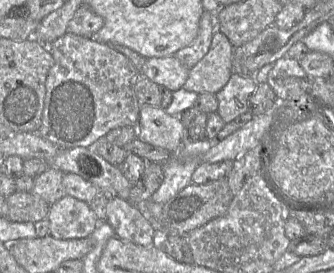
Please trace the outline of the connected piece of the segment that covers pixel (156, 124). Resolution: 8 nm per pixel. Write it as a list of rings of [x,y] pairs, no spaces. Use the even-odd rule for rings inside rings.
[[[149,105],[140,106],[139,120],[136,126],[137,138],[142,142],[166,149],[170,153],[177,152],[186,138],[186,130],[180,119],[177,116],[169,115],[161,107]]]

